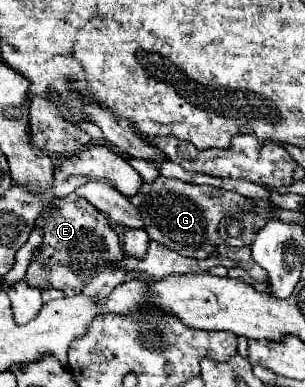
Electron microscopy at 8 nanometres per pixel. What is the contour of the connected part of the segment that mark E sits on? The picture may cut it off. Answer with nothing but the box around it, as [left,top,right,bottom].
[24,193,126,301]

